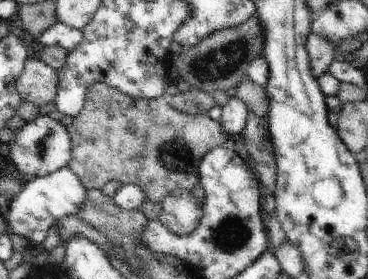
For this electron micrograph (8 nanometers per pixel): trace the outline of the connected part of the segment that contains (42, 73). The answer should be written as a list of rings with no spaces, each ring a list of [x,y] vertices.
[[[29,55],[16,82],[16,90],[23,102],[31,102],[38,109],[41,106],[55,104],[58,94],[57,72],[41,59]]]

